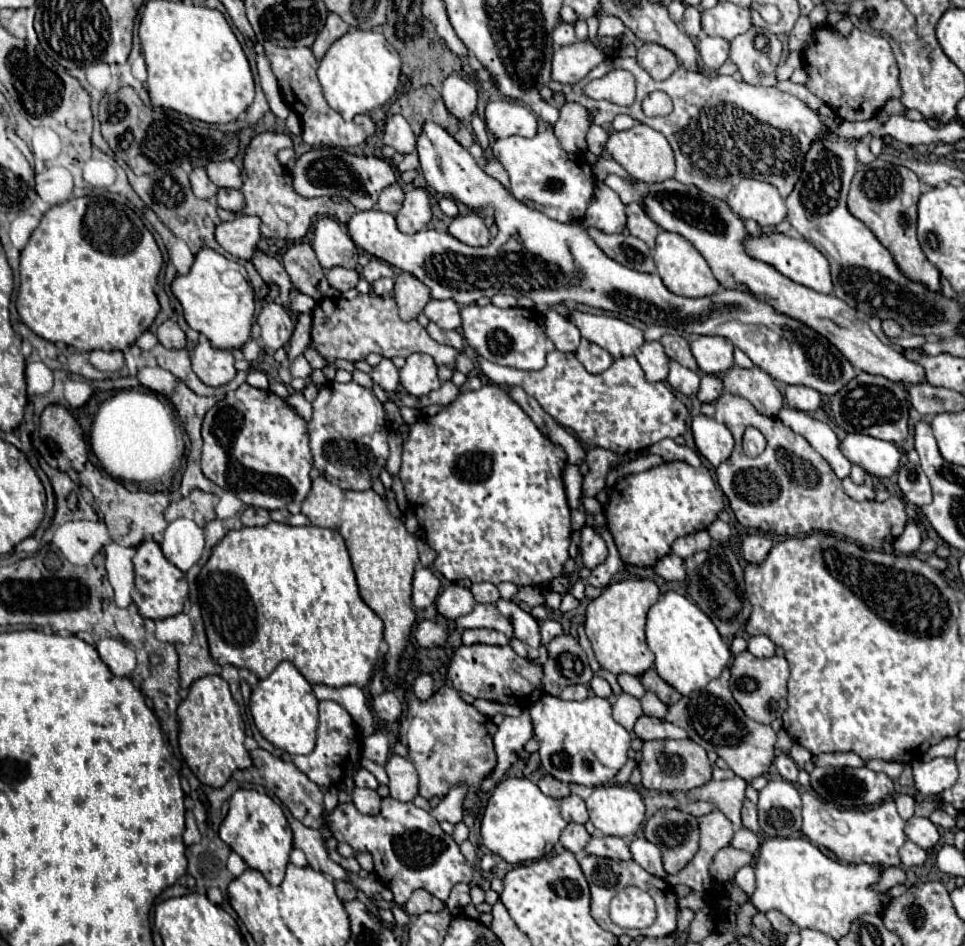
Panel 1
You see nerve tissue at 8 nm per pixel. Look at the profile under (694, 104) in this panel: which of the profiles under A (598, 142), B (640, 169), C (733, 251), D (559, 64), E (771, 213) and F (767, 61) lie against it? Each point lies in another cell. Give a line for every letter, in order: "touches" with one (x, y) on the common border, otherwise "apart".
A: touches (601, 127)
B: touches (666, 140)
C: touches (698, 188)
D: touches (589, 72)
E: touches (758, 180)
F: touches (758, 85)

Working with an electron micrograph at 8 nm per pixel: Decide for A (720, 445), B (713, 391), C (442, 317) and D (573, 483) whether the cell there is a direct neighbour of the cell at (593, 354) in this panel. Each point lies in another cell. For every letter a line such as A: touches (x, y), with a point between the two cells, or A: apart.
A: apart
B: apart
C: apart
D: apart

